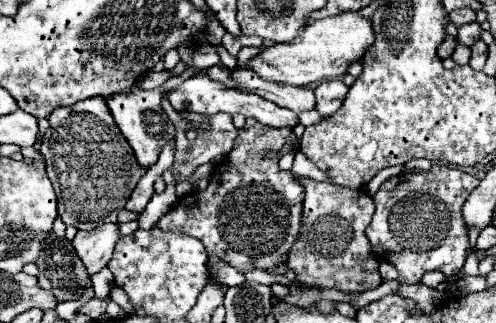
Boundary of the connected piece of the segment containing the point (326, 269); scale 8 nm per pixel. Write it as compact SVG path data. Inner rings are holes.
M303 176L295 178L305 186L303 224L299 238L295 240L287 258L287 266L297 274L297 282L343 292L363 292L377 288L383 282L379 272L369 272L363 268L363 260L373 256L371 244L365 236L365 228L369 226L375 212L373 198L363 190L315 182Z

